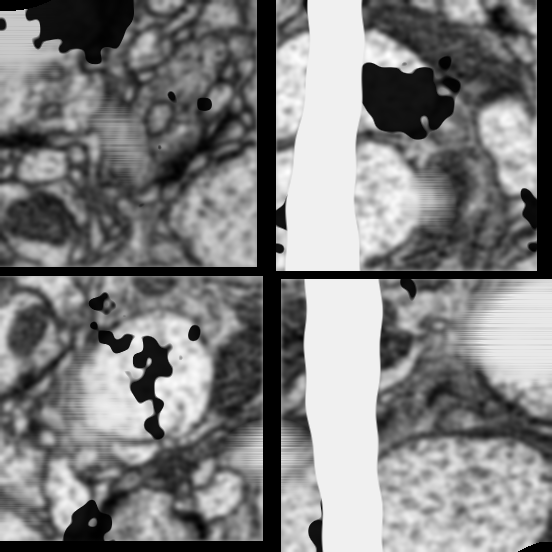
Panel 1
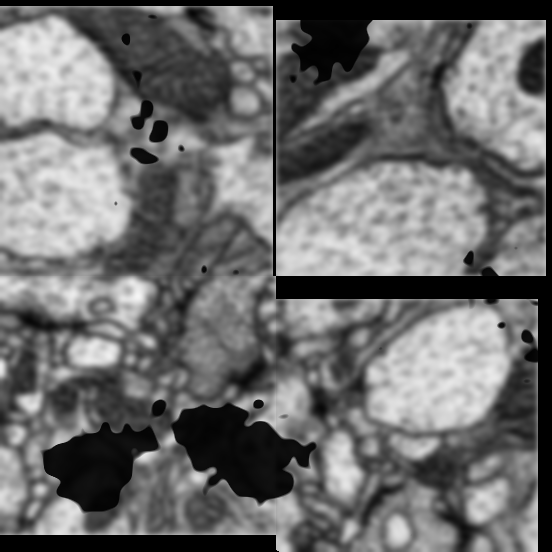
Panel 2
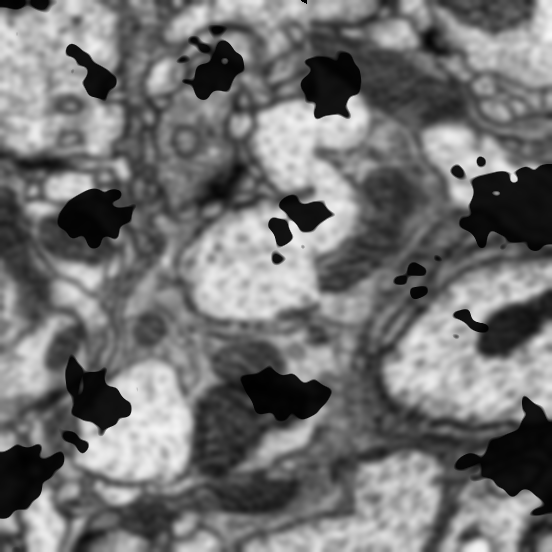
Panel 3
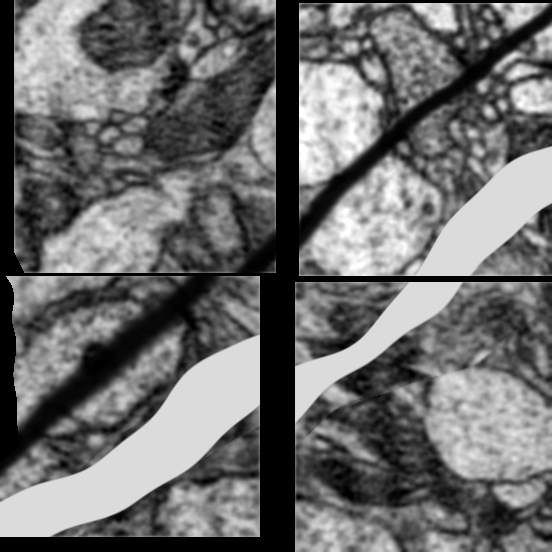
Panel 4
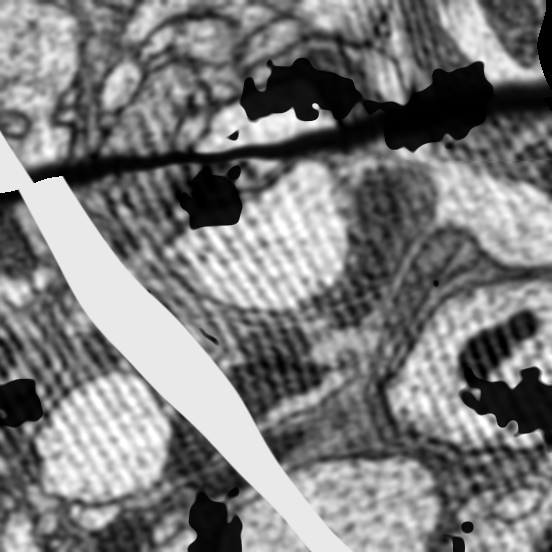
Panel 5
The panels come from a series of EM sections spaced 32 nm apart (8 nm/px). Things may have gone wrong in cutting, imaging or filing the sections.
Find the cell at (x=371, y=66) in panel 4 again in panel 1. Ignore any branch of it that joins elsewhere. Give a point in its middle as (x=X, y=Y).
(x=217, y=101)

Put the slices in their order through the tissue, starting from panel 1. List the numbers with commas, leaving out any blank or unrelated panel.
1, 3, 5, 2, 4

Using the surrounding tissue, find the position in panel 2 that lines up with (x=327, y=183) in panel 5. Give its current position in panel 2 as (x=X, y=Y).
(x=115, y=162)

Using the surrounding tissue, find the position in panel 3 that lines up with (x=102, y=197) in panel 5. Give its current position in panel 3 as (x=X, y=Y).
(x=144, y=213)

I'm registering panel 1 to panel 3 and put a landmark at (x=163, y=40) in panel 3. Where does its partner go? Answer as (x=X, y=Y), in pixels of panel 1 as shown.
(x=150, y=8)

